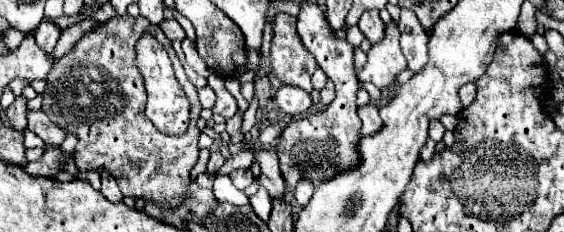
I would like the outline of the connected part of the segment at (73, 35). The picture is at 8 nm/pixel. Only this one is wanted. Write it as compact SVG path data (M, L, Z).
M82 20L80 24L74 24L74 26L68 26L66 30L62 30L62 36L60 36L60 40L58 40L58 44L56 44L56 48L54 48L54 52L50 56L60 58L60 56L68 54L68 50L72 46L76 46L80 42L80 38L86 36L88 30L96 28L98 24L100 22L96 22L96 20Z

